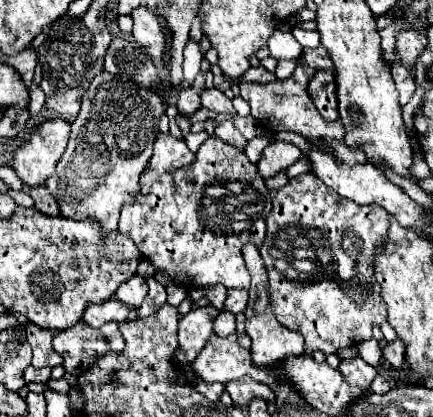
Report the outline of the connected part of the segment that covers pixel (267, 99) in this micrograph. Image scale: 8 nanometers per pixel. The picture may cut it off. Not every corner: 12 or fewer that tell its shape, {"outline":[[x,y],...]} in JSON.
{"outline":[[317,71],[241,83],[251,115],[271,131],[327,141],[343,163],[365,163],[341,143],[341,123],[323,123],[307,95]]}

